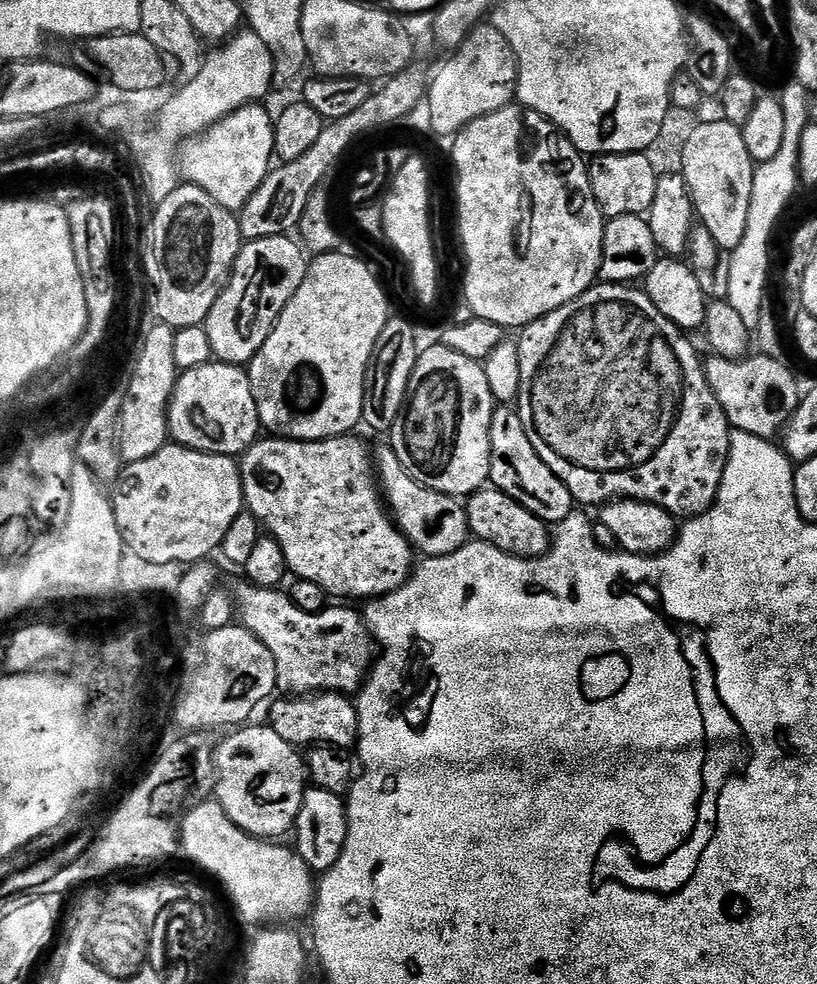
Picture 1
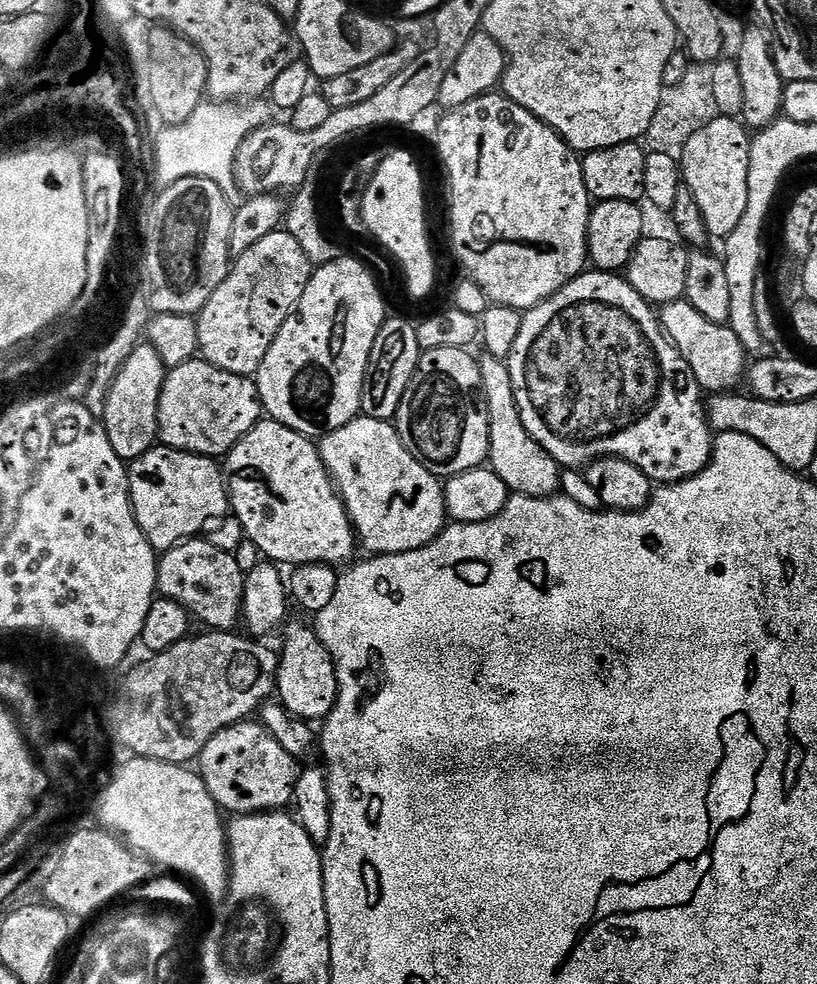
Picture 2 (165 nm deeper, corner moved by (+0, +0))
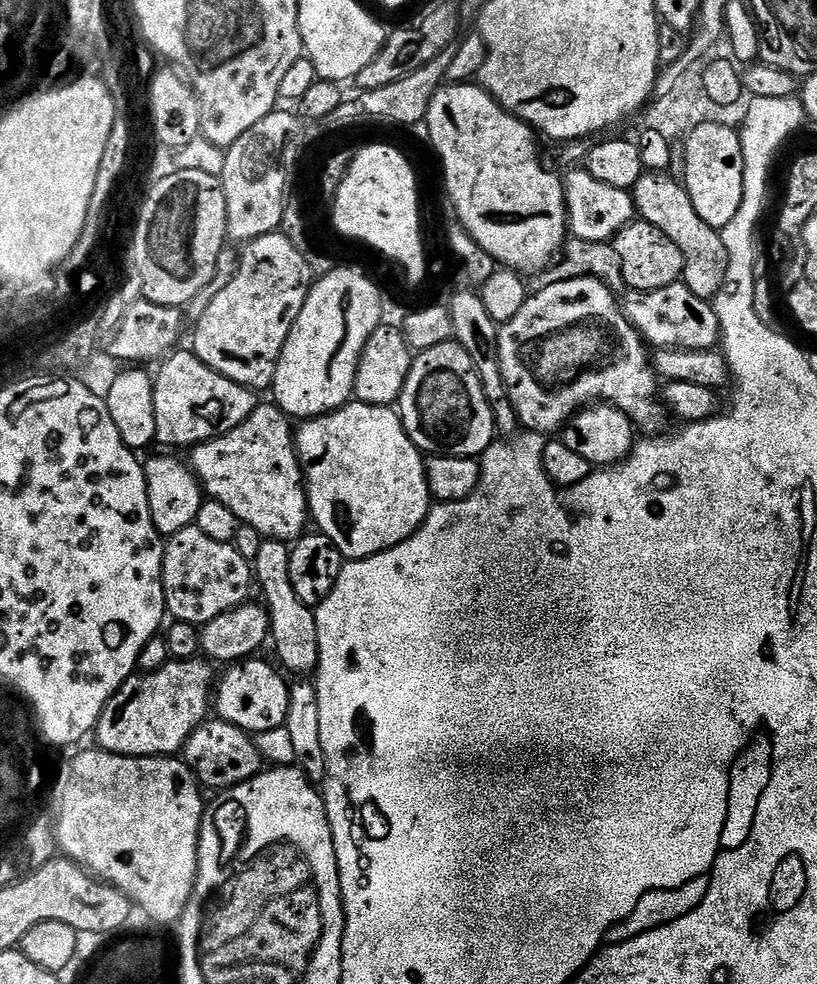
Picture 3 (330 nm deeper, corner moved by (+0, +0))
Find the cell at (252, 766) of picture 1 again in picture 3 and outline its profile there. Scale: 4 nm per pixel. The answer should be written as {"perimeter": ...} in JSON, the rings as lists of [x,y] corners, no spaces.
{"perimeter":[[[219,718],[209,719],[194,730],[191,738],[184,743],[182,759],[195,772],[197,781],[205,789],[227,790],[236,784],[245,784],[262,771],[262,757],[255,739],[238,726]]]}

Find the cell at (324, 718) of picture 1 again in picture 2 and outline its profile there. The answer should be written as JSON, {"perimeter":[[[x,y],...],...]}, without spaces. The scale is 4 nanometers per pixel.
{"perimeter":[[[311,623],[291,624],[283,629],[284,649],[278,652],[275,695],[289,716],[297,716],[305,722],[323,722],[334,710],[338,698],[336,667]]]}

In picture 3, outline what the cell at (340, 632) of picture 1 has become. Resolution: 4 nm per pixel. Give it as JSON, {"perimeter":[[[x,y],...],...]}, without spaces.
{"perimeter":[[[193,526],[167,537],[164,545],[164,607],[173,621],[203,626],[249,599],[254,568],[235,543],[216,542]]]}

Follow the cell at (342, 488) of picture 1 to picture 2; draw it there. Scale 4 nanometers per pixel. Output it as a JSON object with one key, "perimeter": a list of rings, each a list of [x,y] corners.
{"perimeter":[[[261,418],[250,430],[250,434],[246,434],[241,438],[228,452],[222,464],[222,471],[226,477],[228,486],[228,502],[231,515],[235,516],[238,522],[241,523],[241,526],[244,528],[246,540],[257,547],[261,557],[267,558],[269,561],[275,562],[280,566],[285,566],[284,564],[288,564],[287,566],[299,566],[301,564],[330,564],[341,566],[340,564],[345,563],[344,565],[347,565],[353,559],[351,556],[355,554],[356,548],[358,552],[356,529],[353,528],[352,519],[348,517],[348,511],[344,508],[344,499],[340,497],[339,492],[336,491],[336,485],[332,483],[332,475],[328,472],[327,466],[322,462],[319,447],[309,437],[304,436],[300,432],[290,430],[271,418]]]}

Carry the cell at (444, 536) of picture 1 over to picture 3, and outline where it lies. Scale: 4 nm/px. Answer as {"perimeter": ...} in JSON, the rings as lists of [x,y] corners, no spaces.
{"perimeter":[[[349,402],[328,416],[317,416],[314,420],[303,421],[295,433],[294,443],[296,455],[300,457],[300,467],[304,474],[304,489],[308,491],[308,510],[311,523],[320,527],[317,528],[319,535],[330,538],[330,542],[334,542],[334,546],[338,546],[338,550],[344,555],[345,561],[364,560],[367,556],[385,552],[402,542],[406,542],[420,529],[422,522],[428,517],[428,510],[434,501],[428,489],[428,469],[425,457],[416,449],[414,442],[406,434],[399,415],[391,407],[379,408],[373,404]]]}

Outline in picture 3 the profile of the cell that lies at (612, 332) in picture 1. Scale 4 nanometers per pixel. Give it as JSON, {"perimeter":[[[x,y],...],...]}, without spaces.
{"perimeter":[[[594,277],[570,278],[533,291],[522,310],[501,327],[500,369],[517,421],[523,427],[525,424],[529,433],[559,433],[577,412],[593,402],[610,404],[624,412],[644,434],[663,433],[660,431],[664,428],[666,408],[662,403],[662,384],[656,375],[649,345],[626,318],[617,293]]]}

